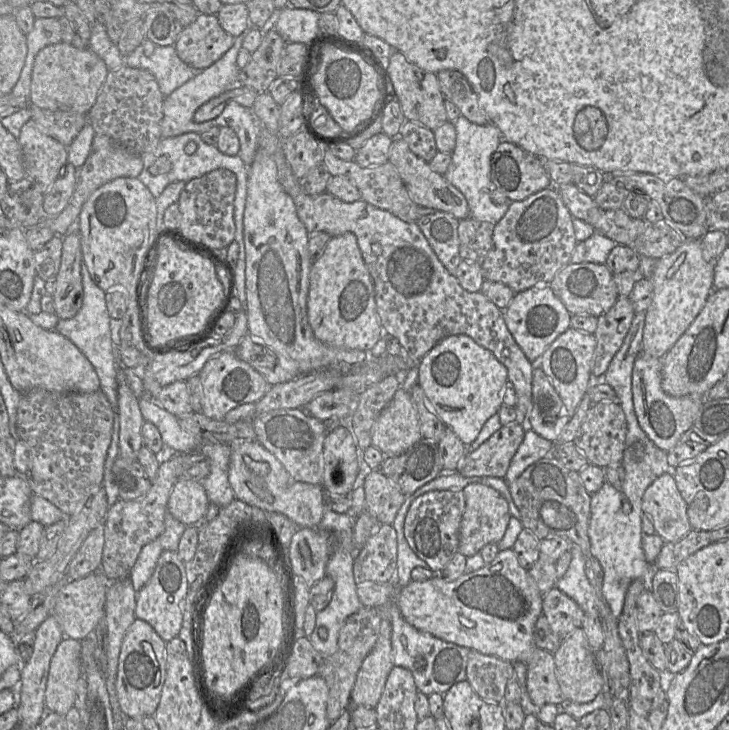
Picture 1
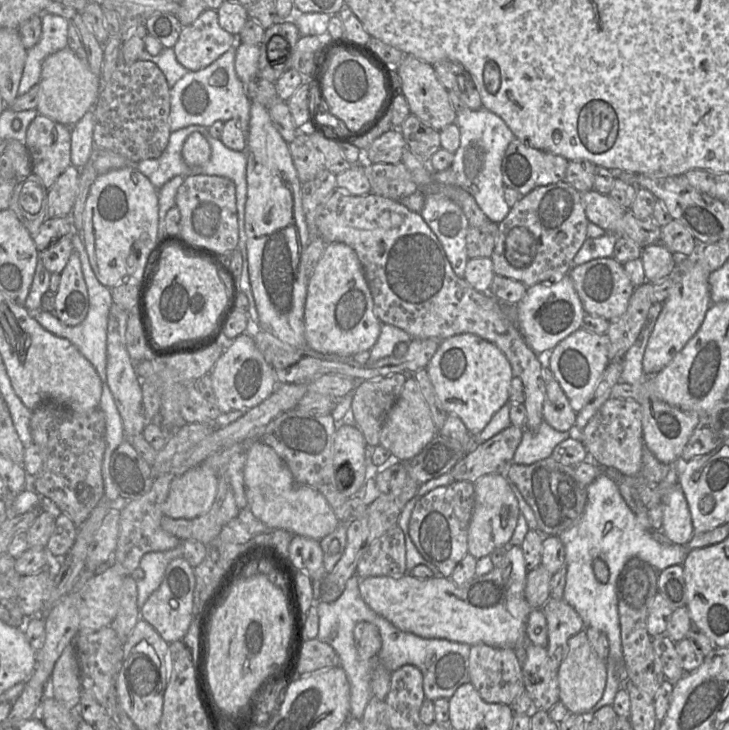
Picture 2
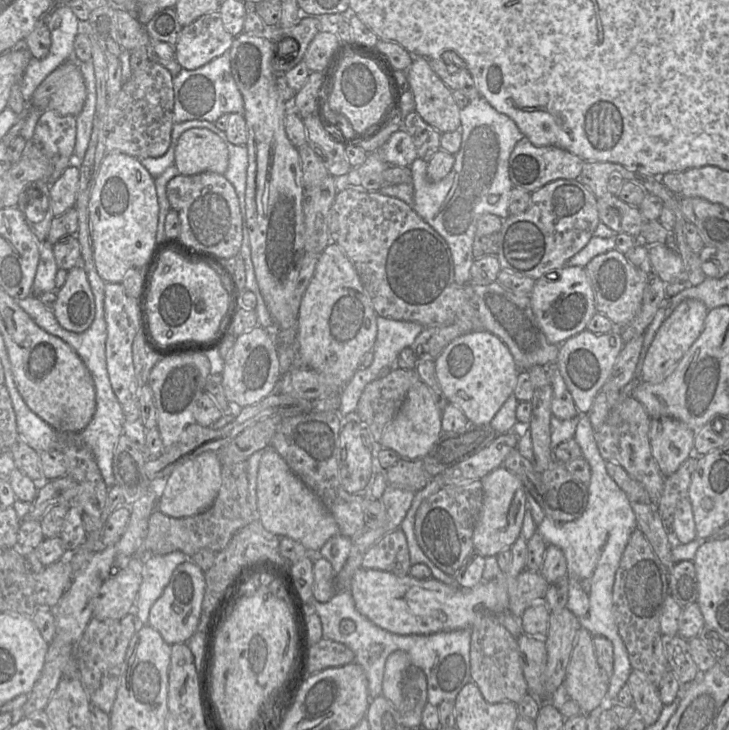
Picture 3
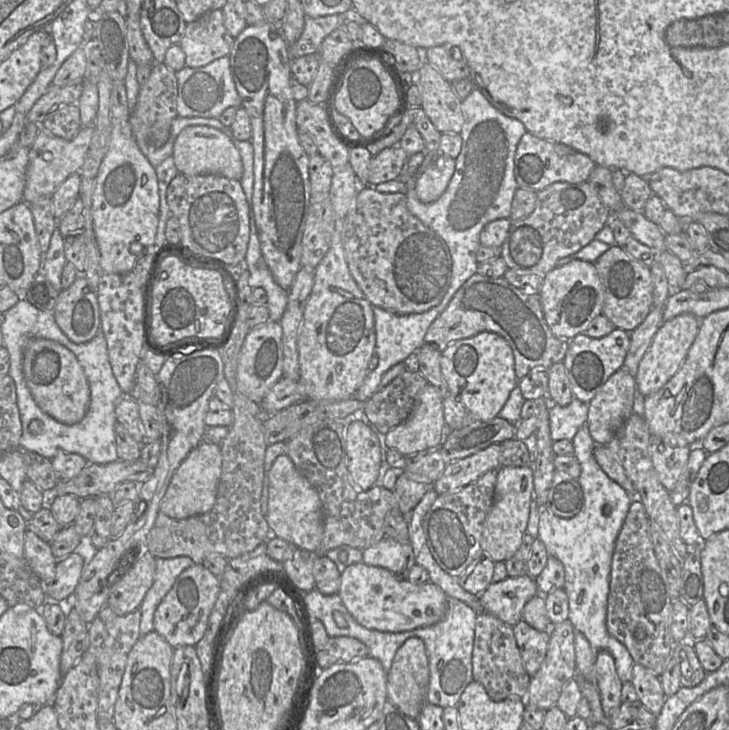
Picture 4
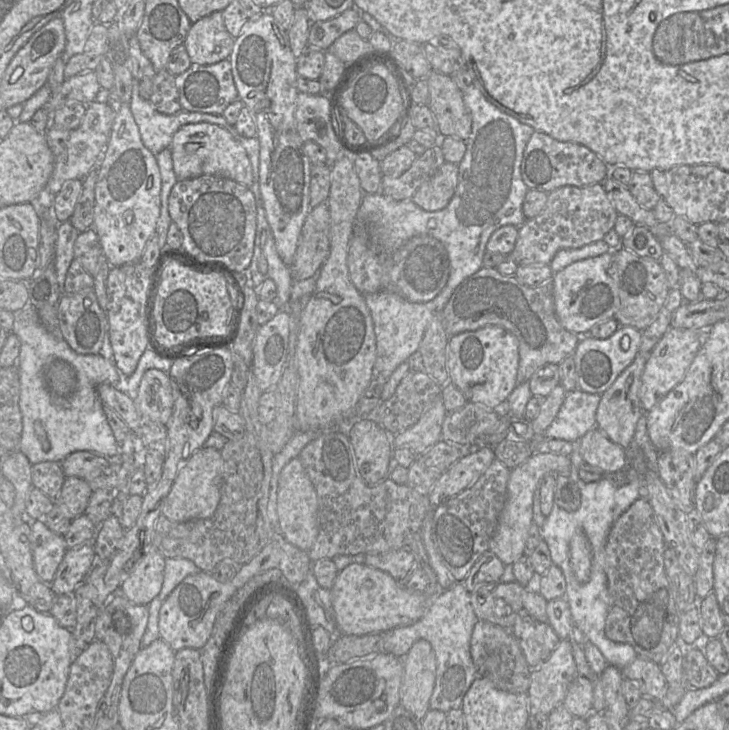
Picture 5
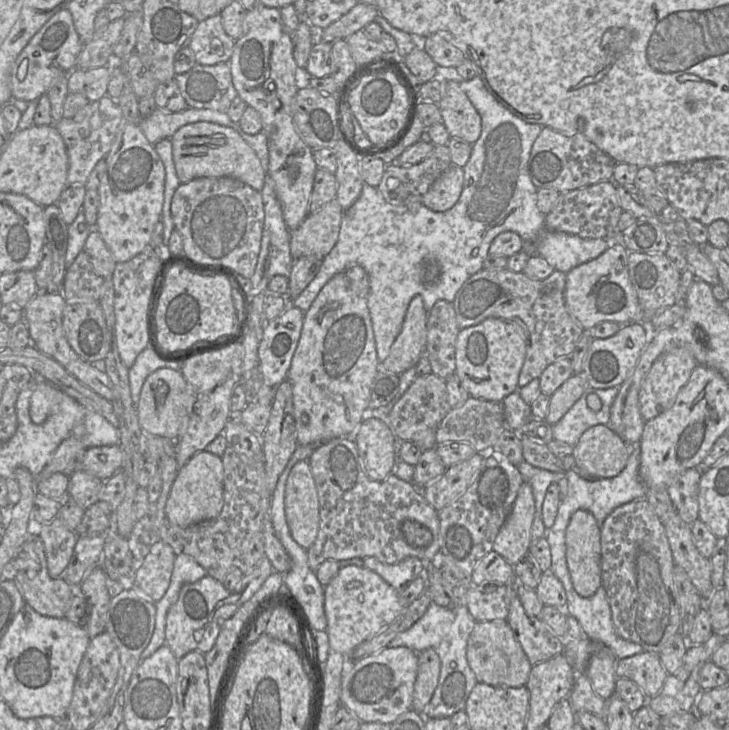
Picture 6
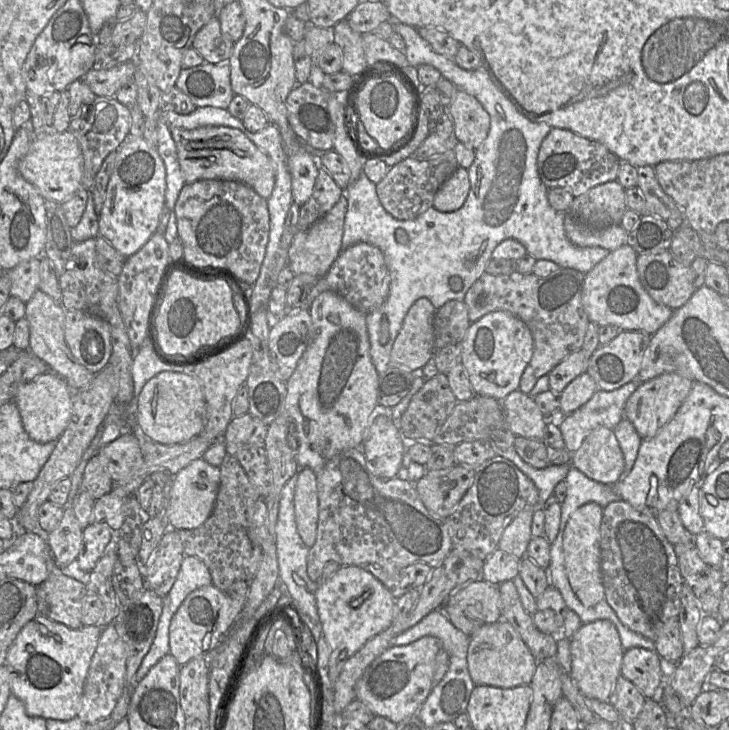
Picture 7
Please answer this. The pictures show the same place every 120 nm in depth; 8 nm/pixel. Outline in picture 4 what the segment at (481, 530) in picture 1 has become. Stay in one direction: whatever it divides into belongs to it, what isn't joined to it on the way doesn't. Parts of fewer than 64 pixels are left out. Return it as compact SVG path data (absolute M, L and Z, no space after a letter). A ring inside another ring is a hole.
M530 465L498 468L493 504L484 523L480 543L482 552L492 561L505 562L519 549L527 529L533 495L534 477Z

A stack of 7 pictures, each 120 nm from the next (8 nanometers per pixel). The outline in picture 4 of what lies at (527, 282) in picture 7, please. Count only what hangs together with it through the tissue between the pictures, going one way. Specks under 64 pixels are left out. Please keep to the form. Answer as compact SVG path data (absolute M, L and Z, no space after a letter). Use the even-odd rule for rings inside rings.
M475 273L457 290L447 307L431 323L424 343L429 343L442 353L451 342L484 331L500 335L510 345L518 380L534 368L548 369L553 364L562 362L570 341L560 339L551 332L544 317L538 291L517 288L504 277Z

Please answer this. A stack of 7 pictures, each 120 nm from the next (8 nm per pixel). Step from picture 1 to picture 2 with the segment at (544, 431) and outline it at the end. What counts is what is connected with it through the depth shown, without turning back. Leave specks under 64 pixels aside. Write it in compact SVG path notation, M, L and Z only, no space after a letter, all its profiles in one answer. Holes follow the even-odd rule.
M542 367L545 383L543 420L560 432L574 431L576 413L549 367Z

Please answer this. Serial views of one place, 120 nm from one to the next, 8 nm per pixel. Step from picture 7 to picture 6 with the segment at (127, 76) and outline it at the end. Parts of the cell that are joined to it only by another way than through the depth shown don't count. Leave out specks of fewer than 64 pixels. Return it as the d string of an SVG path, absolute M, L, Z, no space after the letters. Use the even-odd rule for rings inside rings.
M107 66L89 70L74 69L67 76L69 93L80 93L90 102L107 95L110 68Z

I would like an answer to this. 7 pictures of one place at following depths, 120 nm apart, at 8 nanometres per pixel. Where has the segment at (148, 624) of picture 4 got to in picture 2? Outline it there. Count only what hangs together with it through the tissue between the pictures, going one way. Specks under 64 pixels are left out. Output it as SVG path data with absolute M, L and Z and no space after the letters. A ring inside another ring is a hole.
M182 542L171 550L149 552L142 557L139 569L144 572L144 578L135 580L138 591L137 606L139 610L151 594L160 587L168 564L179 557L183 557Z

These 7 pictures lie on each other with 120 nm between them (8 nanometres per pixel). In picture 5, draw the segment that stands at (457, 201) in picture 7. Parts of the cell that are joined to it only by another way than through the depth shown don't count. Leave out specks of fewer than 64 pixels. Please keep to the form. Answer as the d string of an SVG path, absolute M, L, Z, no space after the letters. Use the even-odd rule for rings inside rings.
M446 161L418 188L412 200L426 211L444 209L457 189L458 176L459 164Z

